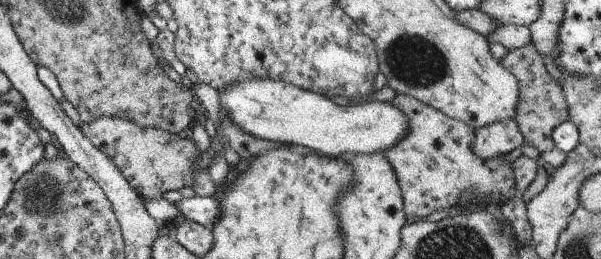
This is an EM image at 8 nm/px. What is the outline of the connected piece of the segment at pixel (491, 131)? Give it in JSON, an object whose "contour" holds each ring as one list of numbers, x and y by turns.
{"contour":[[508,118,508,120,500,120,488,126,476,128,470,150,478,158,486,160,508,155,511,150,522,144,524,144,523,136,516,121]]}

